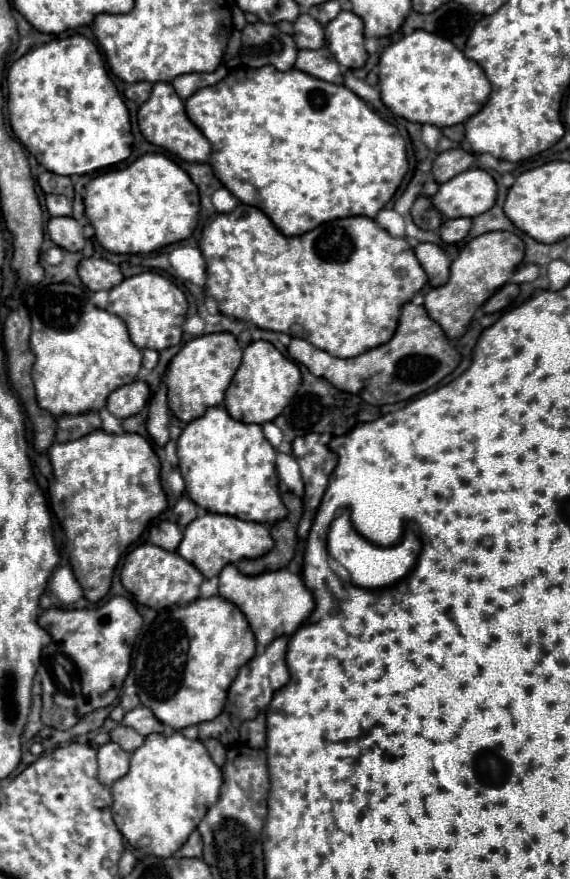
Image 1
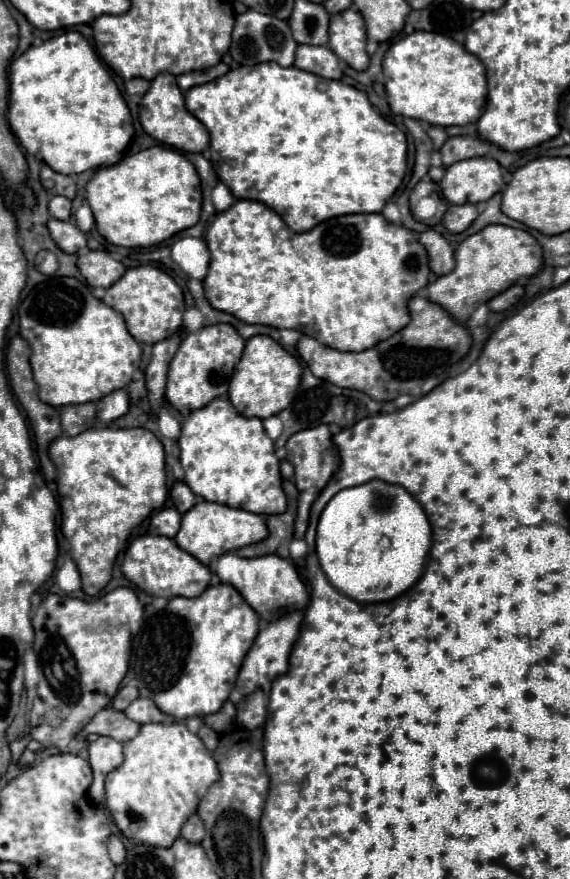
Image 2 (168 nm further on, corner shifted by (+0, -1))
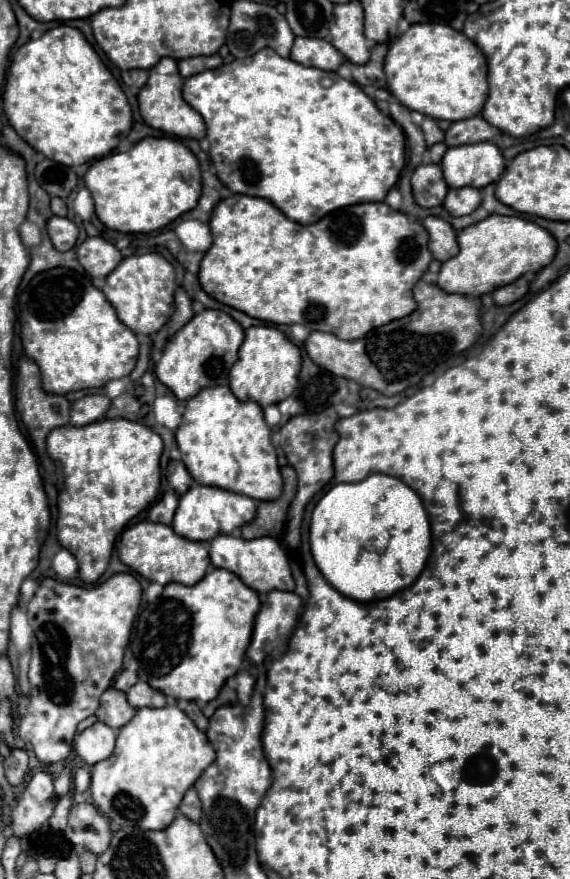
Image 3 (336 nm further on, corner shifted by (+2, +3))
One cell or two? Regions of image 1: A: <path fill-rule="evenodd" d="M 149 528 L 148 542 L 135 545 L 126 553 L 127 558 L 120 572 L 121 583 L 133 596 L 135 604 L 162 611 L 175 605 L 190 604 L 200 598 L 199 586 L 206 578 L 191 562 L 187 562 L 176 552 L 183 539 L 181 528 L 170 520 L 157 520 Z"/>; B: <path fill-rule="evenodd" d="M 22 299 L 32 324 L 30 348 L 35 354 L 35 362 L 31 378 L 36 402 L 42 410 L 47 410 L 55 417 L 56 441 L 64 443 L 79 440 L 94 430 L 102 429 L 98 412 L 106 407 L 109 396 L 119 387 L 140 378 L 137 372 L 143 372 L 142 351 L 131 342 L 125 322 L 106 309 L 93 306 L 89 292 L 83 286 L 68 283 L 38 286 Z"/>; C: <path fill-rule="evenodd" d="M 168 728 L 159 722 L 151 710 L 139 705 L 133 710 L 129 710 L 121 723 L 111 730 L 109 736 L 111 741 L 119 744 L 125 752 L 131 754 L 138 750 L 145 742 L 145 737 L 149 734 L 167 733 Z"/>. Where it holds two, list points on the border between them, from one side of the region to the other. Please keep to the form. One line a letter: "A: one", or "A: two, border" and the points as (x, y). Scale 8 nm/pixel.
A: two, border (147, 542), (158, 545), (168, 551), (175, 551)
B: two, border (97, 412), (88, 411), (77, 415), (61, 415), (56, 419)
C: two, border (119, 724), (131, 727), (144, 737)

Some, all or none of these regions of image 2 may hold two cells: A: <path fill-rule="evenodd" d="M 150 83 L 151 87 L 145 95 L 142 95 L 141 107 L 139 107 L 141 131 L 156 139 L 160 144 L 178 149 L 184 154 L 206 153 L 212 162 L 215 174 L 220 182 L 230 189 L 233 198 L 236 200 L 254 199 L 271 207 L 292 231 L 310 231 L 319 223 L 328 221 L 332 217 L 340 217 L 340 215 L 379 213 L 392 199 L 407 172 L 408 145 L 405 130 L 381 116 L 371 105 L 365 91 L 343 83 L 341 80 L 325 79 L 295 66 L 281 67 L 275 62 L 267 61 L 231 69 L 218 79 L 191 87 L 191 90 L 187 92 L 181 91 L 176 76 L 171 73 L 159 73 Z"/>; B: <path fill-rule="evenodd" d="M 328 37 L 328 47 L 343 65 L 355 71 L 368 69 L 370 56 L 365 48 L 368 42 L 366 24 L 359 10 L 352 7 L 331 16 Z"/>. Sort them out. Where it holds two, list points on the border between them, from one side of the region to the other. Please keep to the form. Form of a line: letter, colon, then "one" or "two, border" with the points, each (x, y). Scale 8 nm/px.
A: two, border (184, 92), (185, 107), (203, 125), (209, 136), (209, 146), (206, 153)
B: one

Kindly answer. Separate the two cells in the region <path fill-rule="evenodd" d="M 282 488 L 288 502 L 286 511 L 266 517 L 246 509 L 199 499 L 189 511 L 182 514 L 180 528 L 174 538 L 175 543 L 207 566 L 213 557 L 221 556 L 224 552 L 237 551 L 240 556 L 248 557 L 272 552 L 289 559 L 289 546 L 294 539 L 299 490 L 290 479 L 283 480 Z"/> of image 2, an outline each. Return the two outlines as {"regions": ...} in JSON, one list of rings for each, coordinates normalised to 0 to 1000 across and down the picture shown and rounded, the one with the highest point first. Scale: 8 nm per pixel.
{"regions":[[[[498,545],[495,555],[502,562],[505,576],[502,581],[489,585],[468,586],[467,597],[470,610],[461,615],[432,620],[418,625],[421,633],[456,633],[458,629],[486,629],[488,633],[509,635],[509,618],[516,613],[516,596],[521,589],[521,576],[525,557],[518,548],[509,545]]],[[[349,568],[332,581],[319,585],[316,601],[305,615],[312,622],[365,644],[374,634],[388,633],[393,628],[414,628],[423,622],[461,615],[468,610],[465,587],[432,579]]]]}

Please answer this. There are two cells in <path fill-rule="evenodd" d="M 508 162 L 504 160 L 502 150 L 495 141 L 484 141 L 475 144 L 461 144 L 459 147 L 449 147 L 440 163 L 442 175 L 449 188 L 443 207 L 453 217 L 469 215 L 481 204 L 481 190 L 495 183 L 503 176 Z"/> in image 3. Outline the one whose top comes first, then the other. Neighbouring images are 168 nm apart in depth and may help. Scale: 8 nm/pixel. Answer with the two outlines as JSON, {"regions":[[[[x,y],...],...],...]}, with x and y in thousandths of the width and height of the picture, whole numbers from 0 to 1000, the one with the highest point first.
{"regions":[[[[868,160],[788,167],[772,185],[786,214],[835,213],[842,216],[870,209],[889,188]]],[[[835,213],[788,214],[775,234],[795,247],[814,247],[830,242],[844,232],[844,228],[844,216]]]]}

